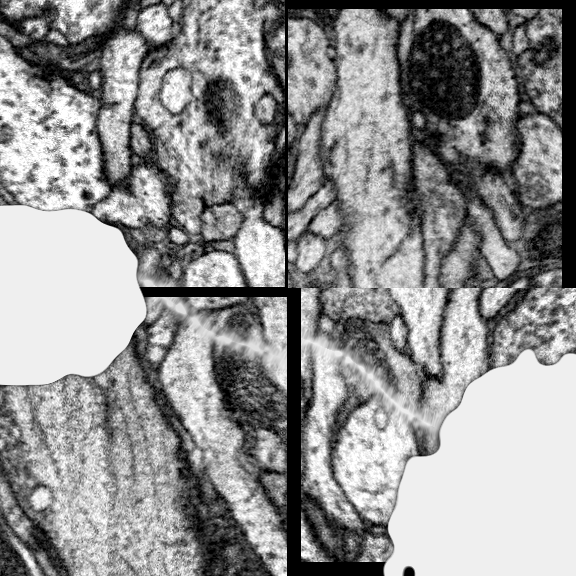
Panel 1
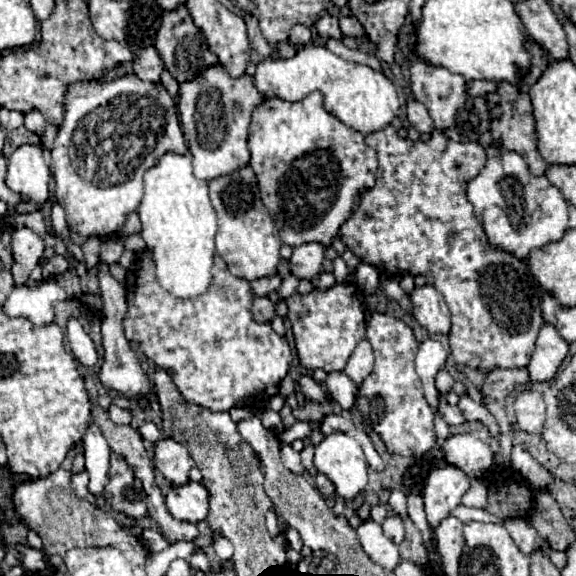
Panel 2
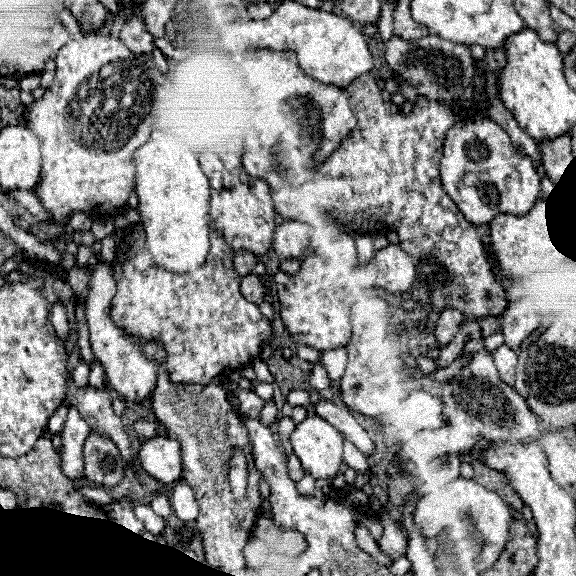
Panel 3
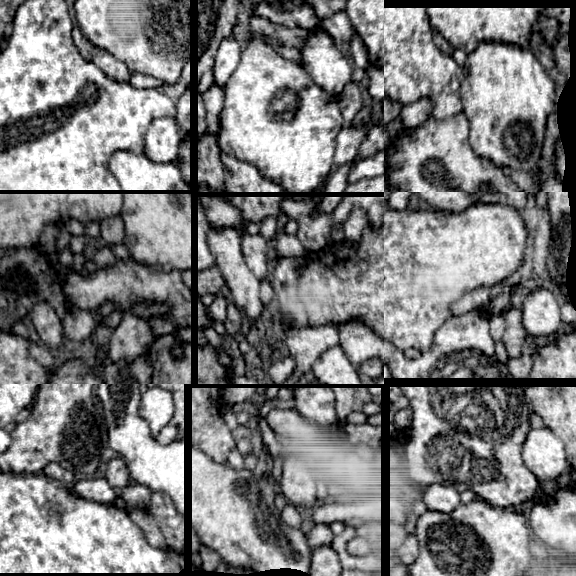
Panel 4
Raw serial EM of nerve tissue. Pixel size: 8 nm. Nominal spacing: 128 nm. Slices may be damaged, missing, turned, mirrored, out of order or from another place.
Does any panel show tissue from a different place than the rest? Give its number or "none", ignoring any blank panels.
1

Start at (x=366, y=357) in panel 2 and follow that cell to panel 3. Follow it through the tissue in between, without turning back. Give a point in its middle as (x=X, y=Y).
(x=335, y=360)

